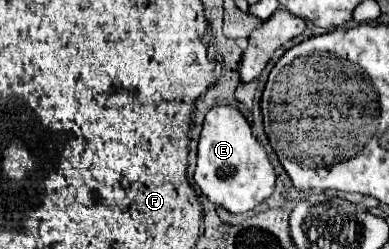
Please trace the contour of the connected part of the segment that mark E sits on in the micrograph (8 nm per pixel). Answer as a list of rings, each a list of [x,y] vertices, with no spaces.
[[[214,106],[208,110],[198,140],[198,164],[194,182],[212,204],[222,206],[230,214],[244,214],[272,194],[276,182],[274,168],[266,150],[252,136],[250,124],[238,108]]]

